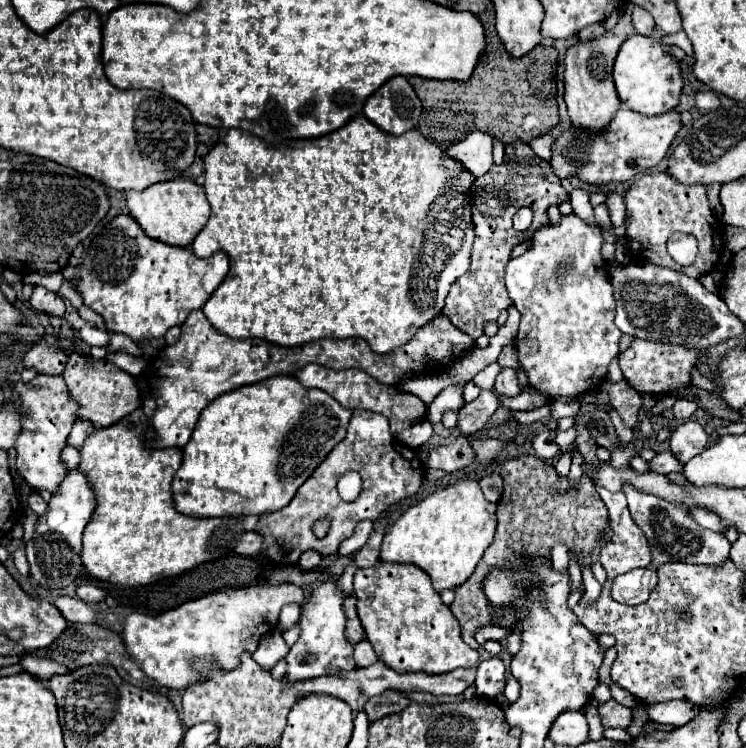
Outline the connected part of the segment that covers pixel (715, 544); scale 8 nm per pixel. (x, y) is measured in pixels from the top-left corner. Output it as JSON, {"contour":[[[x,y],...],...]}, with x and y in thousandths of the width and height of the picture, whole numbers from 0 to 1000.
{"contour":[[[836,647],[834,658],[842,666],[842,679],[855,701],[855,706],[866,714],[871,738],[874,738],[874,757],[895,754],[895,751],[922,751],[922,754],[965,754],[965,749],[976,746],[979,725],[971,714],[954,711],[941,706],[928,690],[920,674],[901,674],[887,663],[869,660],[853,655],[847,647]]]}

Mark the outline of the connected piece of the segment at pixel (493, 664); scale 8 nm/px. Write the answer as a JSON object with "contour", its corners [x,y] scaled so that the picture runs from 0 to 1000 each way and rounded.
{"contour":[[[668,877],[641,888],[641,904],[638,904],[641,930],[662,936],[670,925],[676,925],[676,917],[678,917],[678,893]]]}

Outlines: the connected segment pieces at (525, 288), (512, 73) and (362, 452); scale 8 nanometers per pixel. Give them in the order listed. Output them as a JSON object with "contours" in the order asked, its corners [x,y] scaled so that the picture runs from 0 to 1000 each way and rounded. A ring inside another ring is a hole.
{"contours":[[[[772,286],[753,289],[748,299],[729,299],[713,313],[710,332],[681,350],[678,385],[686,406],[700,420],[697,441],[689,455],[694,468],[694,495],[708,503],[708,513],[735,537],[745,532],[772,532],[791,519],[802,524],[815,500],[818,484],[831,473],[834,444],[823,433],[826,398],[818,380],[812,348],[807,345],[807,307],[783,297]]],[[[657,11],[657,16],[641,19],[641,24],[649,32],[654,64],[625,110],[590,110],[560,102],[547,104],[568,142],[560,174],[590,198],[603,198],[635,174],[649,174],[665,182],[673,193],[686,193],[692,187],[708,193],[710,187],[737,176],[751,163],[745,139],[748,67],[743,61],[721,59],[705,75],[689,78],[678,70],[662,40],[662,13]]],[[[475,548],[464,578],[464,586],[437,610],[437,615],[424,626],[424,631],[399,652],[391,671],[378,682],[359,684],[349,690],[343,711],[354,717],[354,733],[349,743],[357,743],[373,754],[399,754],[402,741],[413,733],[429,735],[434,743],[453,738],[458,722],[469,719],[485,695],[504,695],[523,676],[536,668],[555,663],[568,642],[563,610],[536,594],[520,572],[520,559],[499,548]],[[480,628],[488,639],[488,660],[475,671],[461,671],[450,655],[453,639],[466,631]],[[432,693],[442,693],[442,706],[434,719],[424,719],[421,701]]]]}

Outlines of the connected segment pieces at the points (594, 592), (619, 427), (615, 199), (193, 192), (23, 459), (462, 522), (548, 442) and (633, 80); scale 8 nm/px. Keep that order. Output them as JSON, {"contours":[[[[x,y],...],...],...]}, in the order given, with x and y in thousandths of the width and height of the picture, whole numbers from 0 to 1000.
{"contours":[[[[780,757],[779,763],[786,789],[783,789],[783,794],[780,794],[780,799],[777,799],[775,807],[780,807],[780,810],[794,810],[794,807],[799,807],[802,799],[804,799],[807,781],[798,774],[790,757]]],[[[824,547],[816,549],[815,555],[818,556],[819,563],[822,564],[823,572],[826,572],[826,578],[830,584],[830,591],[827,596],[839,596],[839,594],[842,594],[849,586],[847,575],[836,570],[831,556],[828,555]]],[[[820,257],[812,267],[815,281],[818,281],[818,294],[823,302],[834,302],[836,299],[836,289],[839,289],[839,278],[836,278],[836,265],[826,257]]],[[[249,238],[212,243],[190,257],[172,254],[169,270],[174,286],[182,291],[182,297],[198,316],[231,329],[255,329],[260,316],[273,305],[273,299],[282,291],[282,273],[276,267],[273,251],[260,241]]],[[[51,500],[40,513],[32,513],[29,508],[21,511],[19,524],[21,524],[24,545],[32,553],[32,575],[19,596],[24,604],[21,612],[24,631],[35,642],[35,647],[43,650],[46,655],[64,655],[72,660],[91,631],[80,607],[91,594],[91,580],[99,564],[105,561],[107,540],[97,532],[83,503]]],[[[617,642],[547,679],[515,717],[509,746],[563,757],[579,773],[584,791],[611,786],[633,770],[646,741],[660,727],[665,698],[665,674],[649,666],[641,642]]],[[[727,575],[716,588],[713,588],[713,596],[716,596],[716,604],[721,612],[729,612],[735,618],[740,618],[740,612],[751,604],[748,594],[743,591],[745,586],[745,578],[740,575]]],[[[850,45],[828,67],[823,83],[823,112],[836,142],[866,155],[890,152],[906,144],[912,134],[914,123],[912,86],[879,51]]]]}

